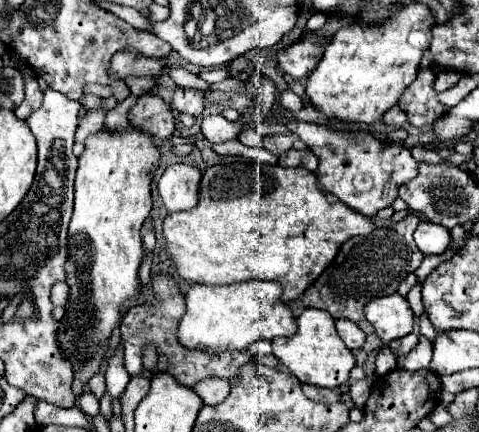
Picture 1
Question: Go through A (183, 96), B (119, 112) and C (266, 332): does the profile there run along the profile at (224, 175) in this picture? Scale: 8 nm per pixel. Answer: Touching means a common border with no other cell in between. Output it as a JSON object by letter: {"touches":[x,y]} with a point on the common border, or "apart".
{"A":"apart","B":"apart","C":{"touches":[244,281]}}

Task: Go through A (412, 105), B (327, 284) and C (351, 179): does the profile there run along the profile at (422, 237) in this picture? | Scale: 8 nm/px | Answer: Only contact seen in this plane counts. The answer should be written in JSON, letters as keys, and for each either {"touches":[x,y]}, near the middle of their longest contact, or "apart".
{"A":"apart","B":{"touches":[414,239]},"C":"apart"}

